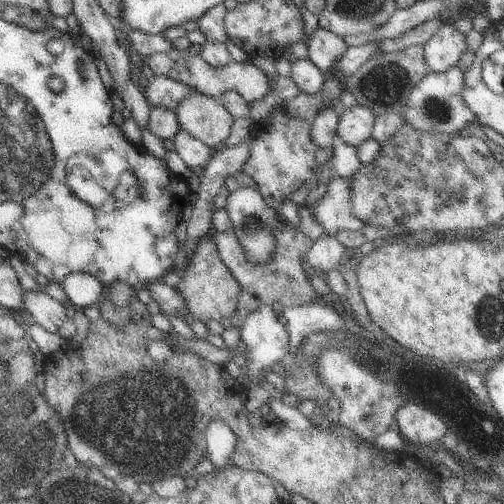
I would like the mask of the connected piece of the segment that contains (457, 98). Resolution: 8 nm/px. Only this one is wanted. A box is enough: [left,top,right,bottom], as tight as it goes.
[403,65,478,135]

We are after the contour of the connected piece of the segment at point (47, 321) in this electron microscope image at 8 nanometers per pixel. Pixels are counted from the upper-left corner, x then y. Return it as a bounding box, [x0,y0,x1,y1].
[23,292,68,333]

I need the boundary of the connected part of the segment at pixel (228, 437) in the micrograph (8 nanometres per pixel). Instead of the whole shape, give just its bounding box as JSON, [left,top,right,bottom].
[204,420,236,470]

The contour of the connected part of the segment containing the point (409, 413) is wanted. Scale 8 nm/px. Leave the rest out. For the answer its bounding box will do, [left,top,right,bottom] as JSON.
[394,402,448,447]

